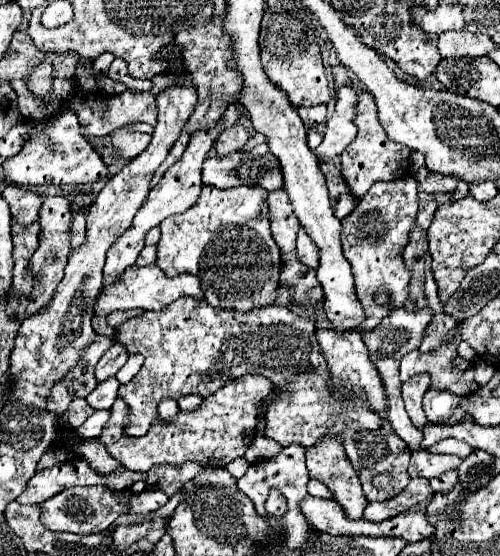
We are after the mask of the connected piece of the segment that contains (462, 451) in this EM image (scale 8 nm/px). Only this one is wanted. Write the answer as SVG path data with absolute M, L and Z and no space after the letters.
M443 439L437 445L433 445L429 451L435 451L435 453L455 453L461 459L465 459L467 453L473 451L473 447L467 445L467 443L463 443L463 441L457 441L457 439Z

